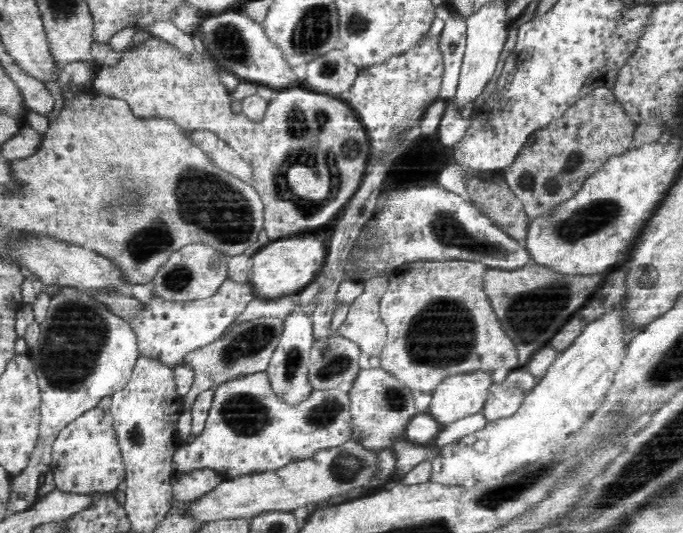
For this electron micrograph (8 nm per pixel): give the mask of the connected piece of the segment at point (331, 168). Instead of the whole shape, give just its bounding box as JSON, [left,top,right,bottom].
[93,36,373,242]

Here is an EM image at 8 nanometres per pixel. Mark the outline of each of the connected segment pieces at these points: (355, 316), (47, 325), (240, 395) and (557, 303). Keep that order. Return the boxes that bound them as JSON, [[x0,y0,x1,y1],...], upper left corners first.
[[338,279,389,356],[7,287,140,514],[172,372,350,482],[487,261,604,367]]

